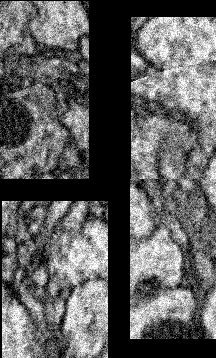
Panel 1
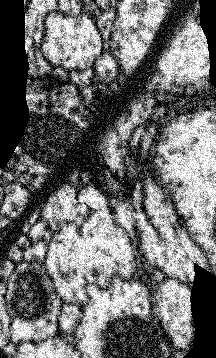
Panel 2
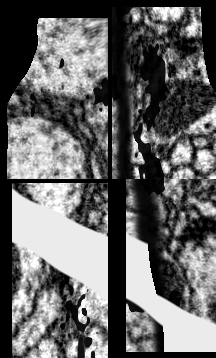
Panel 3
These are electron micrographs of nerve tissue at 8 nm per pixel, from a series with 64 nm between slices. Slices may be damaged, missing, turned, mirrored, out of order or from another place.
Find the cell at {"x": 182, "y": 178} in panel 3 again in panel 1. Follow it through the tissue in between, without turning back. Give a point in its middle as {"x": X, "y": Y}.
{"x": 6, "y": 223}

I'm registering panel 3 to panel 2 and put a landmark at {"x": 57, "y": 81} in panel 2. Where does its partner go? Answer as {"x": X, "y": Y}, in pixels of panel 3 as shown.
{"x": 173, "y": 40}

